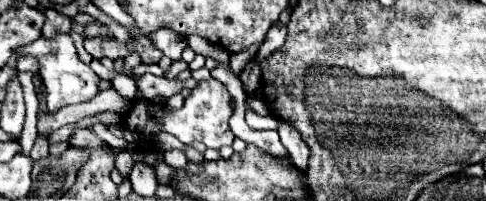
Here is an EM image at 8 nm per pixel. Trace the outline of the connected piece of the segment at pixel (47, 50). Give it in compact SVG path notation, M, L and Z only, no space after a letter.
M56 34L54 38L46 40L46 38L38 38L36 42L24 46L20 52L34 56L40 62L40 76L46 84L46 92L48 92L48 112L58 112L62 106L66 104L78 104L78 102L88 102L92 100L98 92L100 92L100 78L92 72L90 66L86 66L78 52L76 46L72 42L72 38L68 34Z

